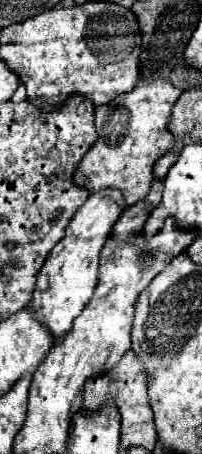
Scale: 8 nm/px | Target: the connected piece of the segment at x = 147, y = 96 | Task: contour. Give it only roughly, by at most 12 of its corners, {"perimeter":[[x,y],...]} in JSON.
{"perimeter":[[141,81],[95,107],[75,183],[145,199],[183,89]]}

